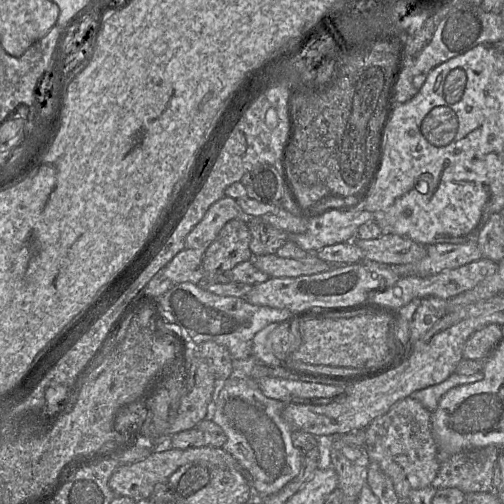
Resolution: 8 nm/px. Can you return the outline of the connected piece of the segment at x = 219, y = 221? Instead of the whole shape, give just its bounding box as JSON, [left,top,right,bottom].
[185,197,244,252]

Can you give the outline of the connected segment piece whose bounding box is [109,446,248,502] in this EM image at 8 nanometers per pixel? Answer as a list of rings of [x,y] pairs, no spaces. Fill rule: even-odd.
[[[203,446],[200,448],[175,449],[170,448],[161,452],[154,452],[145,459],[131,464],[119,465],[109,479],[109,487],[116,496],[126,496],[132,498],[135,502],[149,500],[155,485],[159,482],[168,480],[168,478],[181,466],[197,461],[205,460],[214,463],[220,467],[234,469],[240,472],[248,482],[248,474],[241,467],[238,461],[223,448]]]

